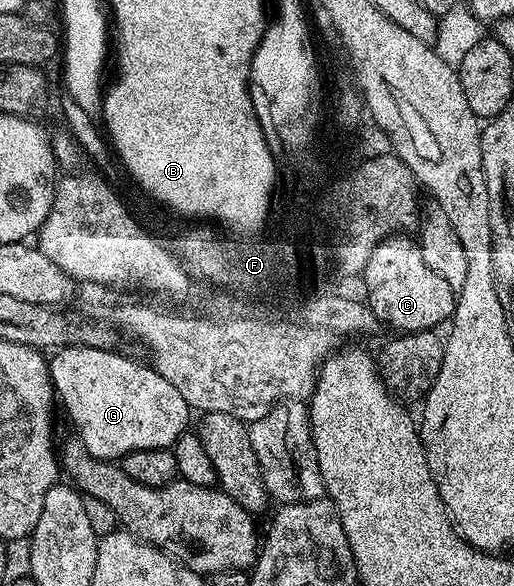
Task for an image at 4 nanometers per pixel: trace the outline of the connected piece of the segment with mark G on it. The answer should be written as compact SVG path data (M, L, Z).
M61 347L49 359L51 386L55 388L58 402L63 402L63 407L75 426L74 434L94 459L119 461L137 449L170 448L188 430L189 408L185 397L181 397L181 393L177 393L177 389L173 389L173 385L169 385L169 381L165 381L165 377L161 377L161 373L157 373L154 367L146 362L134 363L119 354L118 350Z

